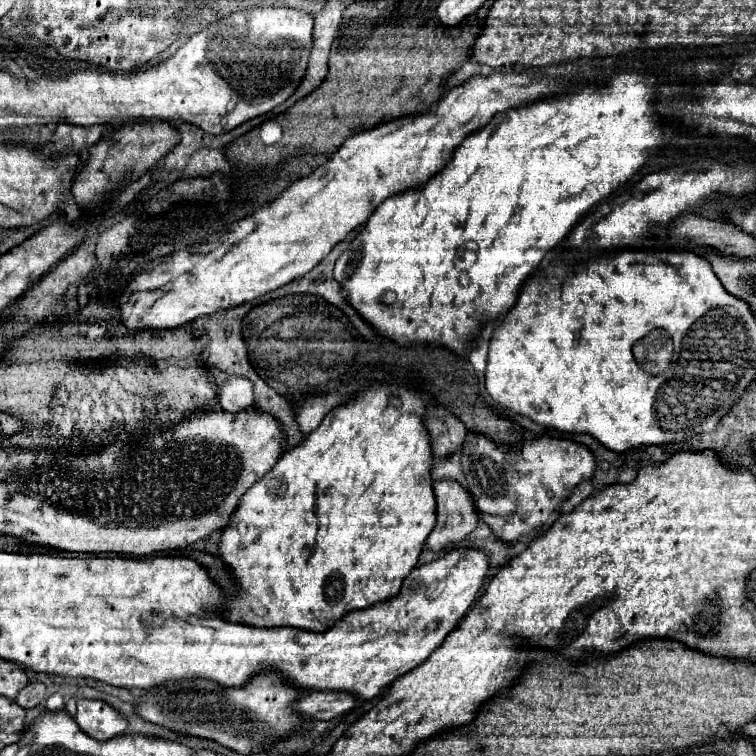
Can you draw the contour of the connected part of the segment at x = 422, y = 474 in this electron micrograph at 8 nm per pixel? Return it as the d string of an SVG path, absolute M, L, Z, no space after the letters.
M388 382L370 384L368 388L358 390L348 402L328 412L322 424L314 432L310 432L302 444L284 452L278 464L244 494L244 498L238 504L238 510L234 512L230 524L224 528L224 534L220 540L220 554L224 562L232 568L240 584L240 594L226 604L228 620L246 622L252 626L292 626L292 628L320 632L330 628L334 620L340 620L346 612L370 608L372 604L384 602L400 592L402 580L416 566L424 540L428 538L436 522L436 496L432 492L432 478L430 478L434 458L432 458L430 440L428 440L428 430L424 430L424 408L428 408L428 404L436 404L434 396L418 386L410 386L410 384L398 386Z

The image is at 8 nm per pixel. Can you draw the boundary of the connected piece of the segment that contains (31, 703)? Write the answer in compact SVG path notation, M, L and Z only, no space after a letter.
M30 682L22 692L20 696L16 698L16 702L22 706L22 708L34 708L38 704L42 704L46 700L46 686L40 684L40 682Z

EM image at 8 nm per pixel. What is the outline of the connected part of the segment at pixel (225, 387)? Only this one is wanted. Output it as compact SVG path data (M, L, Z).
M234 376L218 386L220 406L226 412L240 412L254 408L254 384L244 376Z

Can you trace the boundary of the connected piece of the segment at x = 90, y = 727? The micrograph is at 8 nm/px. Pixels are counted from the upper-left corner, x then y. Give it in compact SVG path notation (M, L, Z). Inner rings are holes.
M78 700L78 726L96 740L108 740L128 728L128 720L110 704L102 700Z

